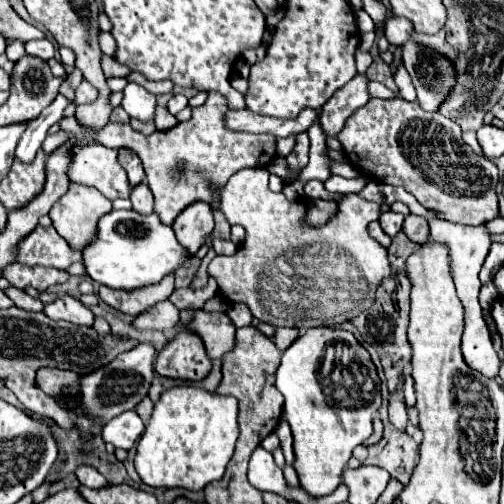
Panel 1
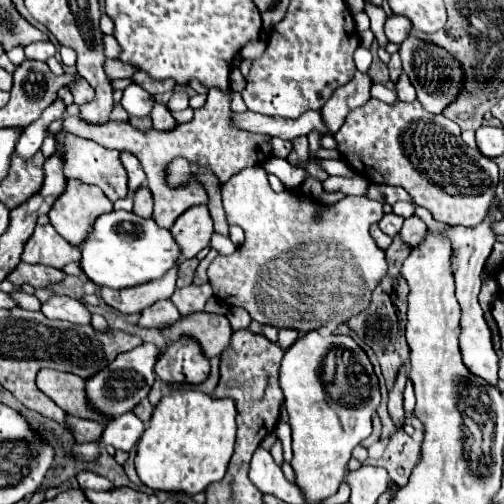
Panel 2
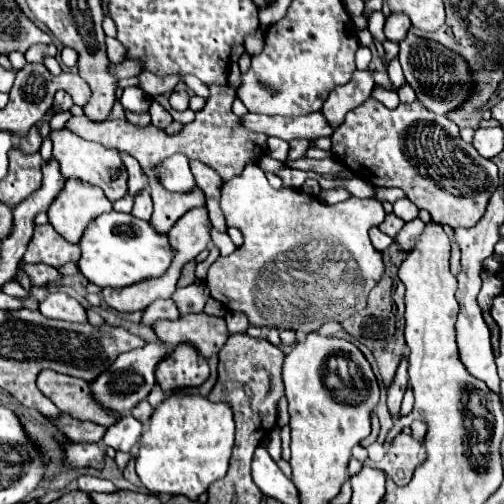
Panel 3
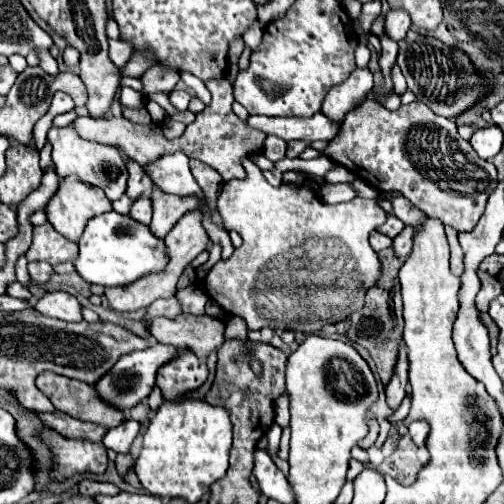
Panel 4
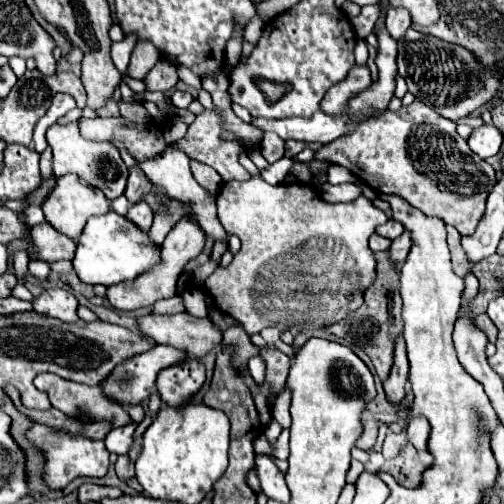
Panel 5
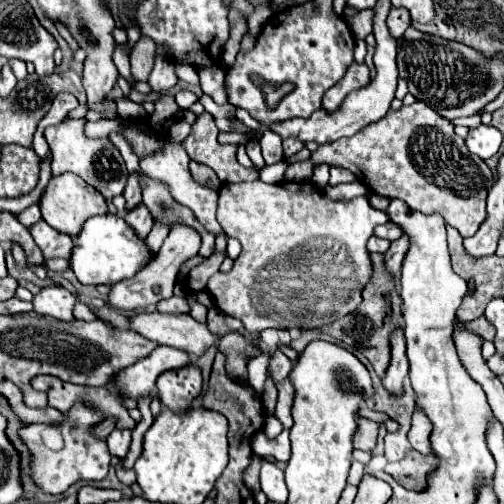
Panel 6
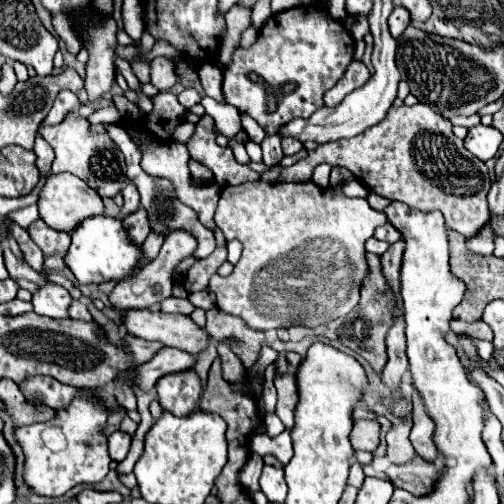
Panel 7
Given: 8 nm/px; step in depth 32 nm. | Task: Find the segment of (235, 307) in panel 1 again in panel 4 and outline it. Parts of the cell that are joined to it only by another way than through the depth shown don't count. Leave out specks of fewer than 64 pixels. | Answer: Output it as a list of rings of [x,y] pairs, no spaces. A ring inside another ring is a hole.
[[[228,316],[228,324],[226,324],[226,338],[236,338],[242,336],[246,338],[246,322],[240,316]]]

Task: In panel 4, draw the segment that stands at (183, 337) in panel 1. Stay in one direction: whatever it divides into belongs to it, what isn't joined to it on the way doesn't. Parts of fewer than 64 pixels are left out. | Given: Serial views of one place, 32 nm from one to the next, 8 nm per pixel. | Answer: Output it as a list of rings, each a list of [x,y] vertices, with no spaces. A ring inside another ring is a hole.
[[[180,348],[178,354],[160,366],[156,374],[156,384],[162,390],[164,398],[174,400],[184,396],[188,390],[196,390],[208,378],[208,366],[190,352],[188,348]]]

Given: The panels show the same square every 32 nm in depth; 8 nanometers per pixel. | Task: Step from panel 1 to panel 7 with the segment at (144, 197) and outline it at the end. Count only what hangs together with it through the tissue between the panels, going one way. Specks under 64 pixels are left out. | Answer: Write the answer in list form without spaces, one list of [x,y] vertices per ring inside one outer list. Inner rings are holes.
[[[138,208],[124,218],[124,226],[128,228],[128,232],[132,232],[132,240],[136,240],[136,244],[142,244],[150,232],[148,212],[144,212],[144,208]]]

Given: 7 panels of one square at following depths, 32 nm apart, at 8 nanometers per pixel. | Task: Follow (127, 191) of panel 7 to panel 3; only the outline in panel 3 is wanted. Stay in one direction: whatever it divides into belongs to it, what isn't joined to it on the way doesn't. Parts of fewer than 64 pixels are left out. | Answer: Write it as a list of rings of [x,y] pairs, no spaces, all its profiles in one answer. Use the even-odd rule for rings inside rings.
[[[122,154],[122,162],[124,162],[124,166],[128,170],[128,176],[130,176],[128,178],[128,194],[136,196],[140,190],[148,188],[148,176],[144,176],[136,158],[132,158],[128,154]]]

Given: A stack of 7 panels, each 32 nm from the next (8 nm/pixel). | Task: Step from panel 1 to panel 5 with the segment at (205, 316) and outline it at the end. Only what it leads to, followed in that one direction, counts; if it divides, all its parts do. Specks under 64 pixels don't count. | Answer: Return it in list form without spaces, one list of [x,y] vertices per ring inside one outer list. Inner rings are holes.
[[[180,312],[176,316],[144,316],[138,320],[142,332],[152,338],[158,344],[170,344],[190,356],[196,358],[204,358],[210,350],[218,350],[222,346],[222,332],[216,324],[212,324],[212,320],[206,318],[196,318],[188,312]]]

